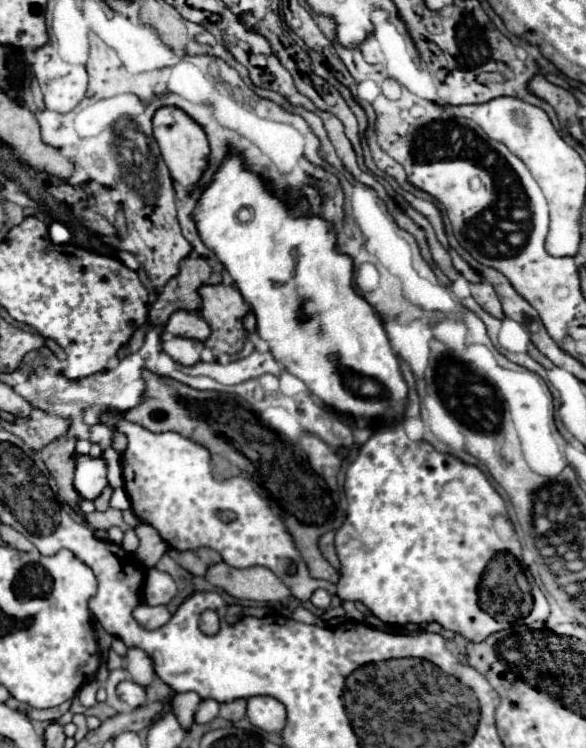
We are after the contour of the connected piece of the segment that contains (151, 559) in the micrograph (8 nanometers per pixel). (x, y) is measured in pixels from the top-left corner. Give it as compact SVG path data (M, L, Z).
M137 524L135 532L139 536L139 548L135 552L137 558L139 562L143 562L145 568L153 568L157 560L167 552L167 546L157 534L157 530L153 530L153 526L149 524Z

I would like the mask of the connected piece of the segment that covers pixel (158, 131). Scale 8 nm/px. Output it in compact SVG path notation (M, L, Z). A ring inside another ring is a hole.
M163 106L163 108L155 110L155 114L153 114L153 138L159 144L161 156L163 156L165 164L169 166L173 180L183 184L183 188L191 190L195 186L195 182L199 182L201 172L207 166L207 156L209 156L209 144L207 144L203 128L181 108Z

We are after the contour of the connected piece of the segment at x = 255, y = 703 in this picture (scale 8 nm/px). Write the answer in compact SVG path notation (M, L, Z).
M253 696L247 700L247 718L265 732L281 732L285 728L285 706L273 696Z

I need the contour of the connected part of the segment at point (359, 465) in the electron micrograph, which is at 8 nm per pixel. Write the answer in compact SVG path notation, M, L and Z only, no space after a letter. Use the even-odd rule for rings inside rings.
M393 420L395 424L385 424L383 428L379 428L359 450L359 456L355 458L355 462L347 468L347 478L345 478L345 484L343 484L343 490L345 490L345 498L349 502L349 510L347 510L347 520L343 522L343 526L337 530L335 534L335 548L337 548L337 554L339 554L339 560L341 560L341 578L337 582L337 590L335 594L341 598L341 600L359 600L363 602L371 612L373 616L377 616L381 622L385 624L399 624L399 626L405 626L409 622L413 624L425 624L425 622L439 622L445 630L453 630L457 634L463 634L467 640L485 640L487 636L499 632L499 630L505 630L505 622L499 624L499 620L495 620L493 616L489 616L481 606L479 606L479 594L477 594L477 584L481 580L481 574L485 570L485 566L489 564L489 560L493 558L493 554L501 552L501 550L507 550L511 552L513 556L521 558L521 544L517 540L517 534L513 530L513 524L511 520L507 518L507 506L503 502L503 498L497 494L497 490L491 486L491 482L487 480L487 476L477 468L477 466L469 466L469 464L463 464L459 458L451 456L451 454L443 454L443 452L437 452L429 442L425 440L419 440L419 442L413 442L407 438L407 434L403 432L401 424L397 420ZM499 514L503 514L503 528L499 528L497 520L499 520Z

